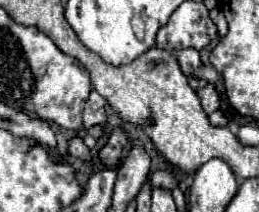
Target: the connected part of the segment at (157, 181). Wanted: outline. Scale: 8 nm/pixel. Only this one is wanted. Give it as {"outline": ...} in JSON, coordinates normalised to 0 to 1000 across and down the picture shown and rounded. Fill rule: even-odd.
{"outline":[[[610,802],[610,811],[579,821],[571,849],[579,849],[579,877],[587,877],[587,887],[641,887],[641,896],[680,887],[672,830],[664,830],[656,811],[641,811],[641,802]]]}

